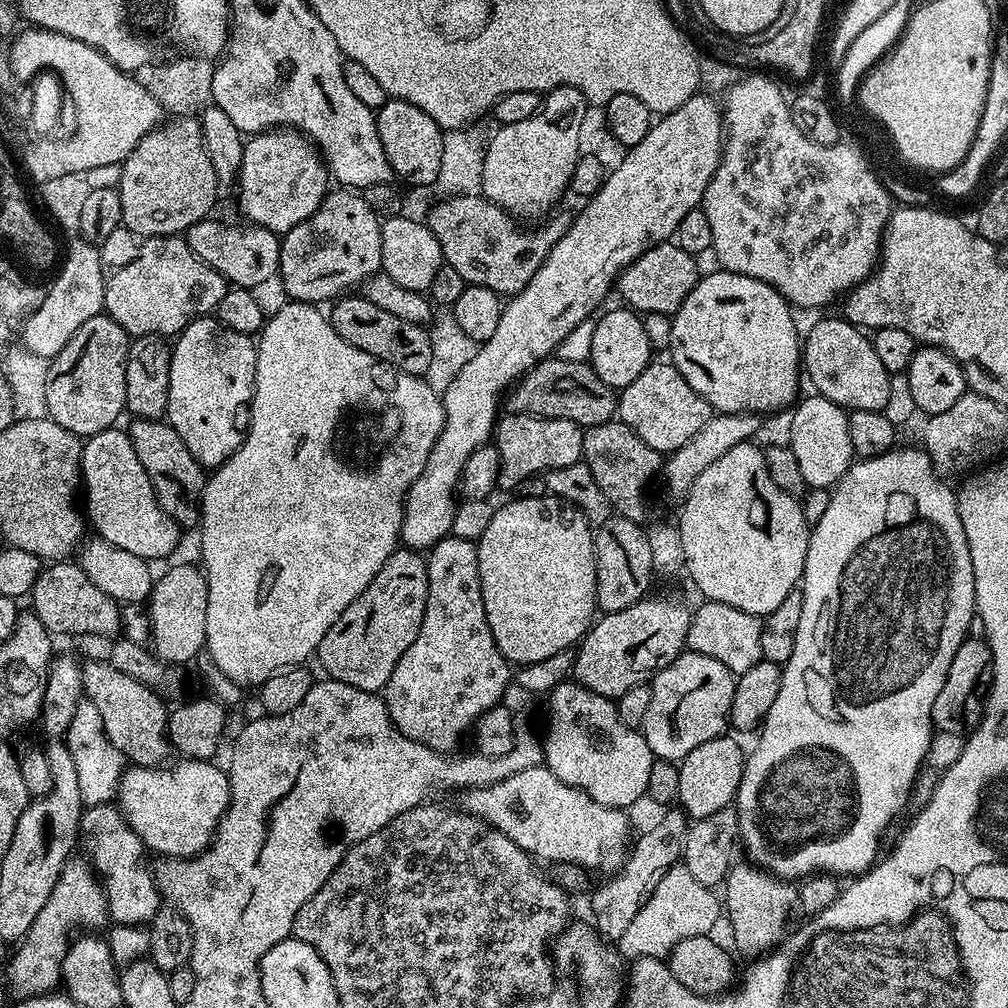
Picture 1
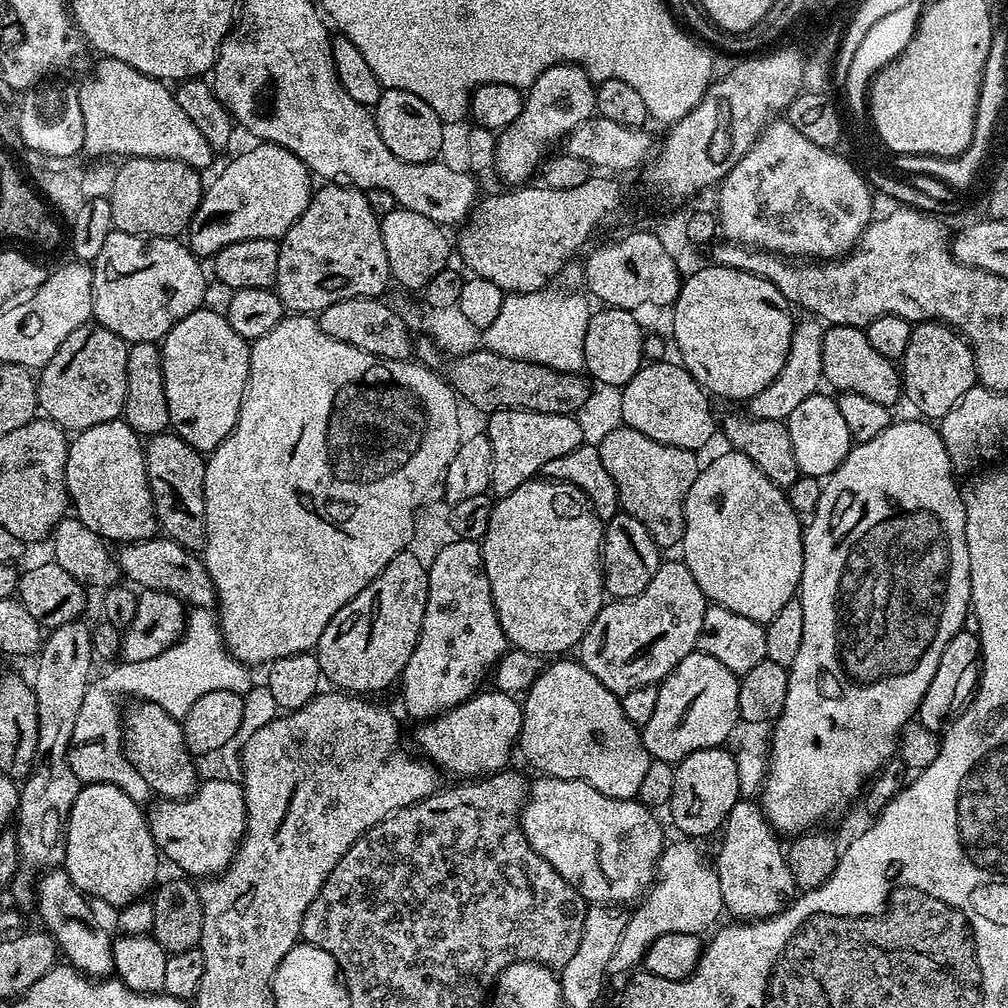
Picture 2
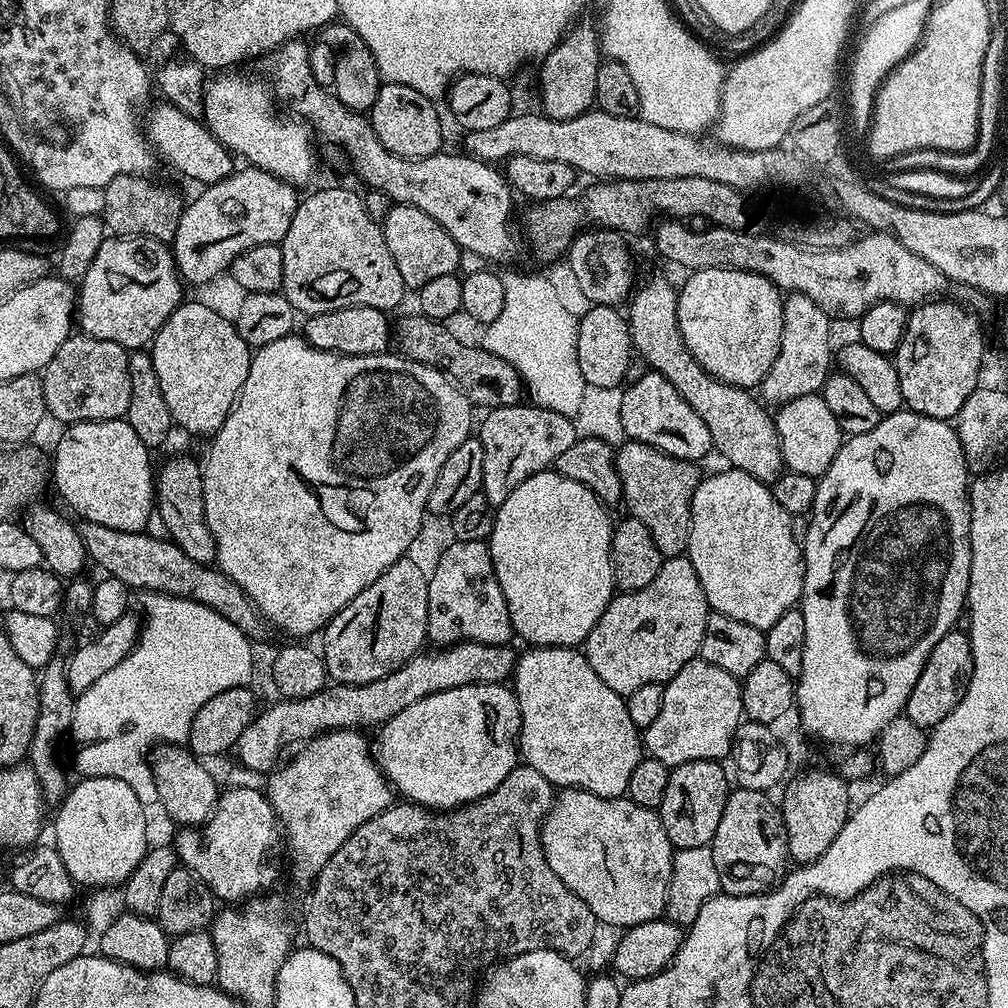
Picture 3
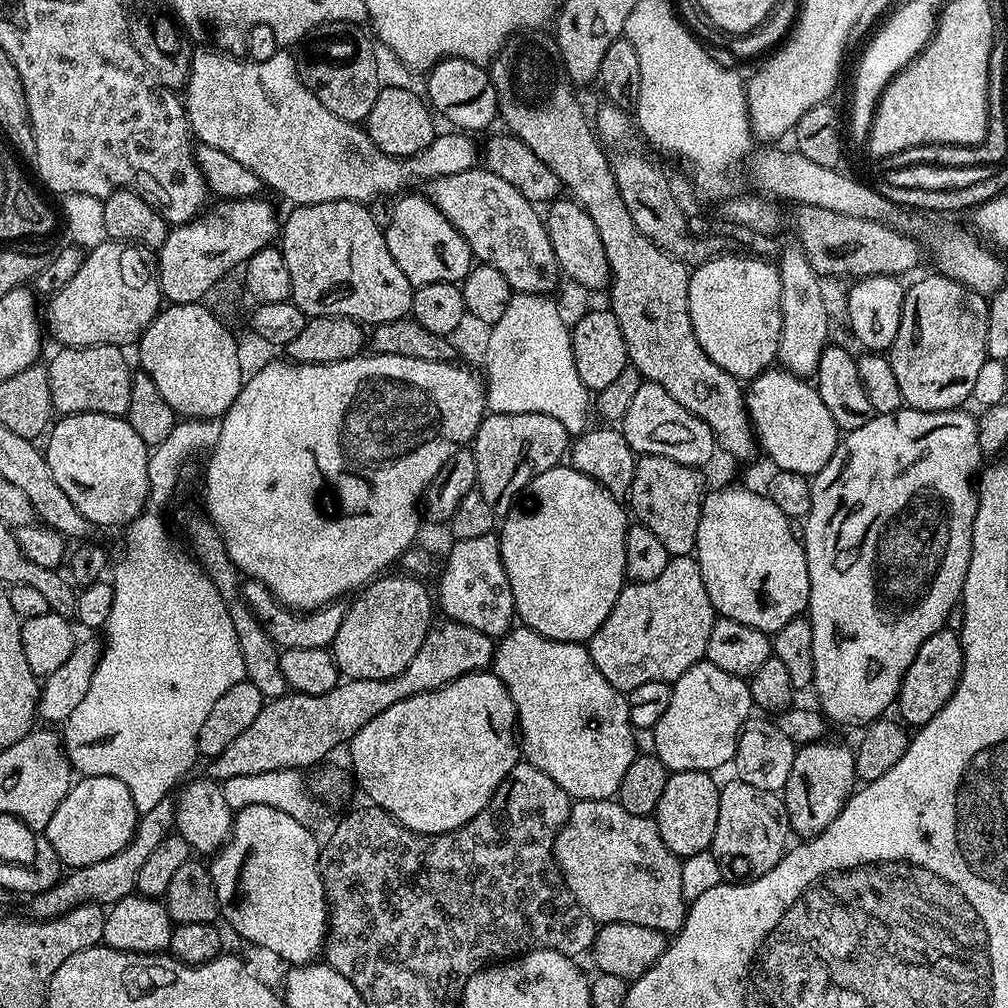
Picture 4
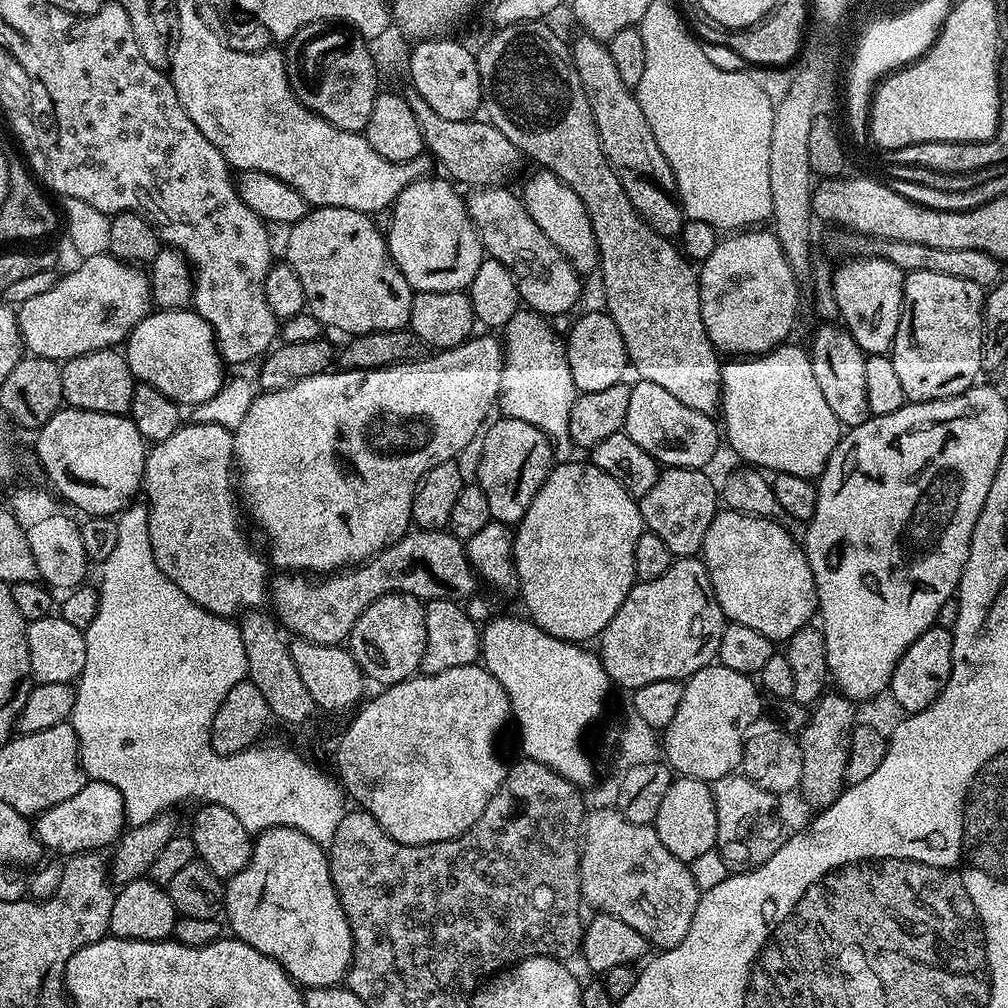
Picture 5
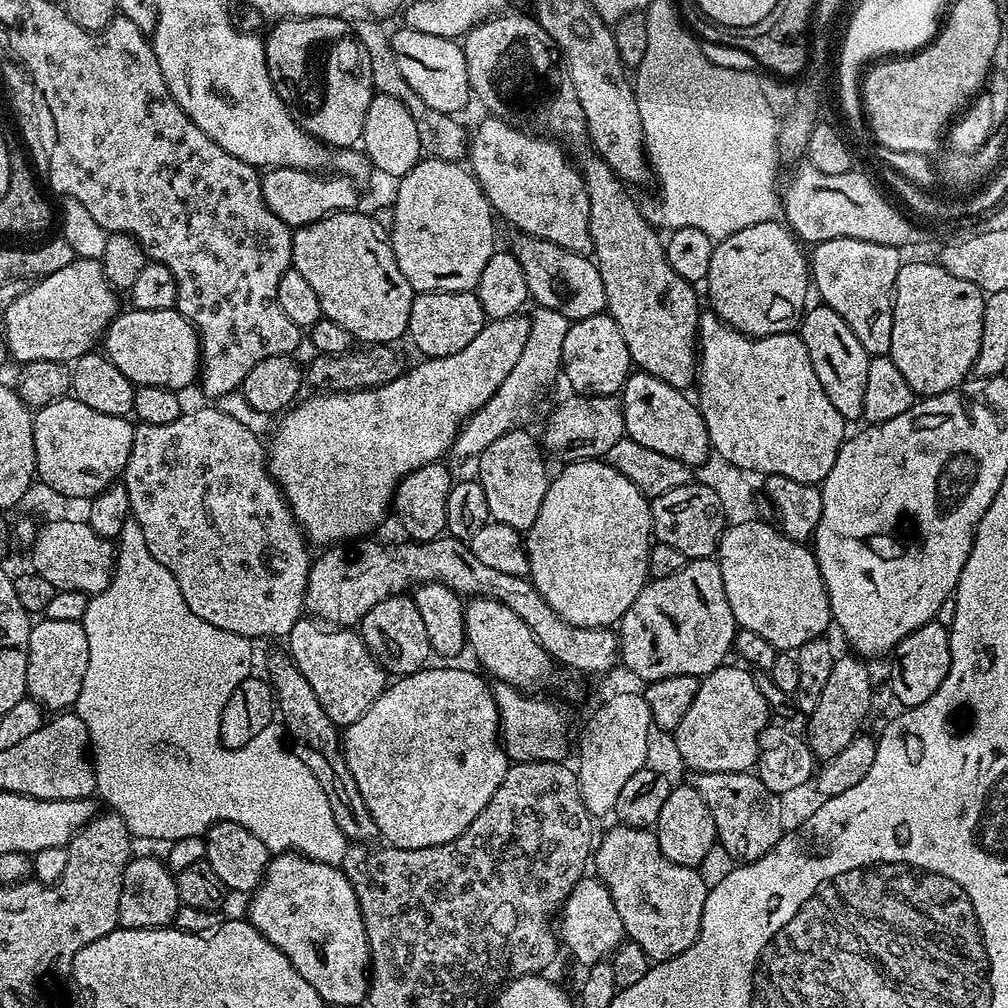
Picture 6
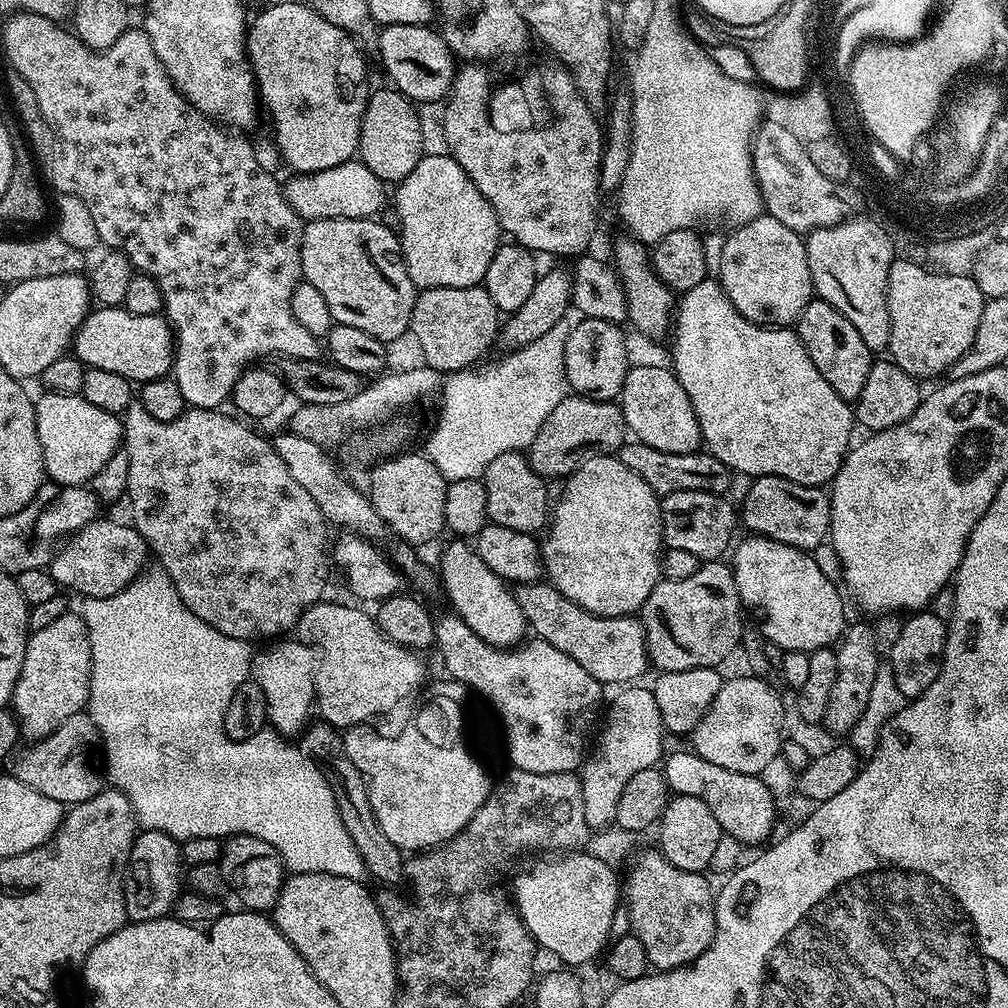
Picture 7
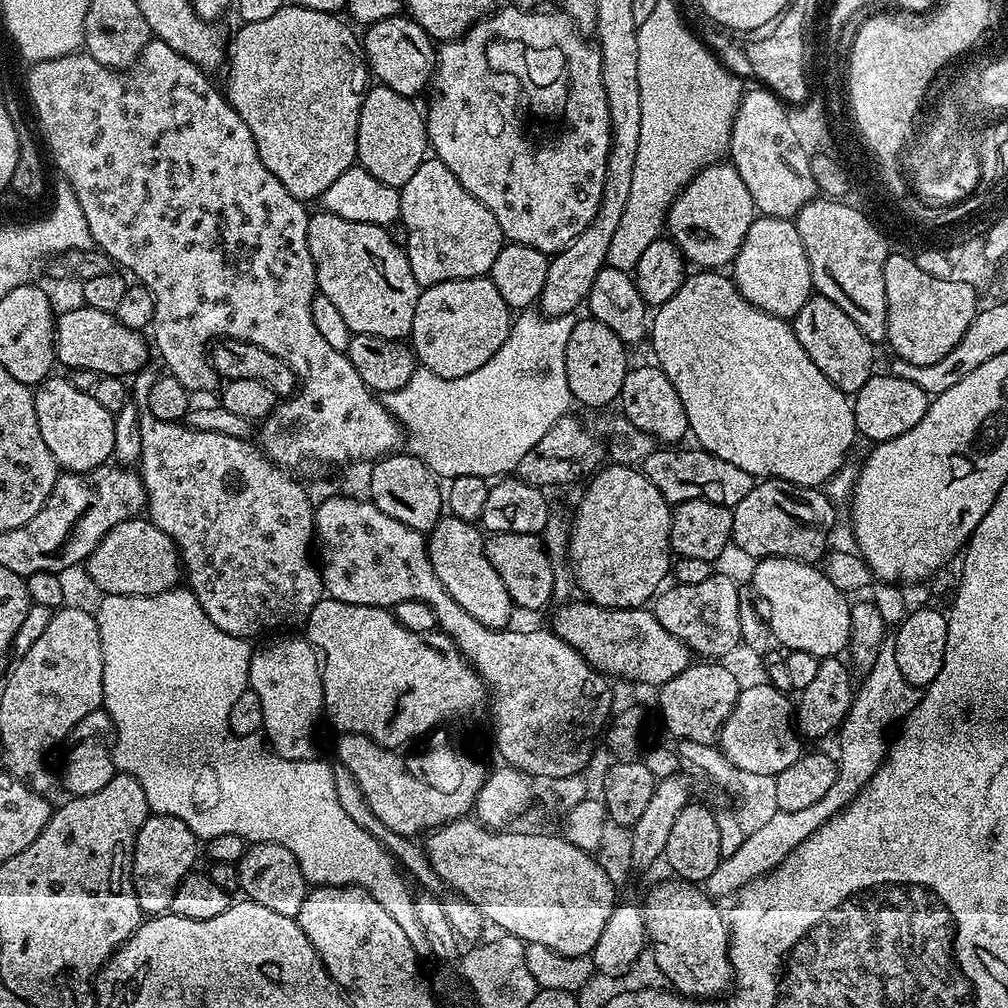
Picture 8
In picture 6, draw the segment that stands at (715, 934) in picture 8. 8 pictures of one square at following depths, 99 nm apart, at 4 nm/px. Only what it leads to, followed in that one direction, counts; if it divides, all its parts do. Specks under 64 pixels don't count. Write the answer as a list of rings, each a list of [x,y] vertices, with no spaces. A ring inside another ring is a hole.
[[[615,826],[603,833],[601,844],[594,849],[595,875],[610,890],[614,906],[618,906],[618,918],[624,923],[624,934],[645,951],[649,961],[669,960],[682,954],[698,938],[702,926],[702,910],[706,906],[708,887],[702,882],[697,869],[678,866],[662,854],[655,831],[647,828]]]

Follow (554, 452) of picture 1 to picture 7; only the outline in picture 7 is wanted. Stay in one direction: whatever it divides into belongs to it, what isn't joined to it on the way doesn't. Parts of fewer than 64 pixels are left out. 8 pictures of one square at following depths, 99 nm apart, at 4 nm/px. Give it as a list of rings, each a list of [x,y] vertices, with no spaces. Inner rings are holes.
[[[507,452],[498,454],[494,462],[483,474],[486,490],[486,506],[488,519],[498,526],[506,526],[506,530],[539,533],[550,520],[550,500],[548,504],[548,488],[546,480],[533,470],[524,452]]]

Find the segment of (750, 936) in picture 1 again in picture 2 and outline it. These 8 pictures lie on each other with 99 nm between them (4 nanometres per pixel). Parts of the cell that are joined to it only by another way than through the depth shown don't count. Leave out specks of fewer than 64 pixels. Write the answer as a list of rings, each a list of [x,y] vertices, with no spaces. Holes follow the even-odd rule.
[[[752,800],[737,801],[721,829],[720,838],[722,842],[714,859],[714,869],[720,882],[723,909],[738,920],[768,919],[783,911],[795,897],[795,880],[788,866],[787,855],[777,842],[777,833],[773,831],[759,805]]]

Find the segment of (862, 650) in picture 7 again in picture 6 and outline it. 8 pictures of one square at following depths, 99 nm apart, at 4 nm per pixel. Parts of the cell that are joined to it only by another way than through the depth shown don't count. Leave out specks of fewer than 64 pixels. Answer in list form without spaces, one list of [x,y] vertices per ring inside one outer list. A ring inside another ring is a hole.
[[[856,654],[837,655],[833,668],[830,670],[830,678],[826,682],[825,688],[822,690],[822,698],[818,698],[818,706],[814,706],[814,710],[807,717],[808,733],[806,739],[809,747],[817,761],[823,762],[834,758],[834,754],[839,754],[841,750],[846,750],[846,746],[850,746],[850,742],[854,737],[861,735],[864,719],[868,716],[868,711],[872,708],[872,676],[868,673],[868,668],[863,659]]]

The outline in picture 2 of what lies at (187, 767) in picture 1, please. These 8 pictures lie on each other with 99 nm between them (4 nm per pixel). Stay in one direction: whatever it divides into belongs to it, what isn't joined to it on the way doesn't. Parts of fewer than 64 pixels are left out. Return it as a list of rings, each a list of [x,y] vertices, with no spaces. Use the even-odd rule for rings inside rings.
[[[208,780],[199,785],[196,791],[185,800],[161,799],[160,804],[153,803],[147,813],[150,834],[154,838],[157,849],[165,861],[168,860],[176,868],[181,868],[181,873],[189,877],[211,878],[227,868],[228,864],[236,857],[236,850],[240,846],[240,840],[244,836],[246,826],[246,802],[244,790],[239,783],[232,780]]]

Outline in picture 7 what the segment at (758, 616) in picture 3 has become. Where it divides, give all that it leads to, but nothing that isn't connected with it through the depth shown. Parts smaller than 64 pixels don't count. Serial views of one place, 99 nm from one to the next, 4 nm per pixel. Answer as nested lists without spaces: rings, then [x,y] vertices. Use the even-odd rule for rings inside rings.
[[[764,536],[745,537],[735,545],[730,567],[741,601],[764,615],[763,639],[769,645],[777,644],[784,652],[811,654],[835,645],[846,627],[844,600],[831,578],[820,569],[815,555]]]

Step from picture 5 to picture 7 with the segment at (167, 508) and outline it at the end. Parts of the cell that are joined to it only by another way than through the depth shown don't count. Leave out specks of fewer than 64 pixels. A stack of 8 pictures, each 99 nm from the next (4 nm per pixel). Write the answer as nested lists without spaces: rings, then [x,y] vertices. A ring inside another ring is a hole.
[[[134,402],[130,405],[124,413],[122,413],[122,448],[129,455],[129,478],[128,487],[126,491],[126,500],[132,503],[132,517],[130,517],[131,523],[142,534],[142,538],[147,542],[151,555],[160,559],[159,567],[163,571],[167,572],[169,578],[174,582],[174,586],[178,590],[178,594],[182,598],[182,602],[186,602],[186,606],[190,610],[194,610],[194,614],[198,614],[198,618],[202,618],[202,622],[206,622],[210,626],[214,626],[214,630],[218,630],[222,634],[226,634],[230,638],[238,638],[239,640],[247,640],[249,642],[257,642],[256,640],[264,640],[267,636],[276,636],[274,638],[283,637],[283,632],[292,632],[295,629],[297,622],[302,618],[302,614],[306,614],[306,610],[310,610],[310,606],[321,603],[322,597],[320,596],[324,592],[324,587],[328,584],[328,568],[330,572],[330,560],[326,555],[326,549],[330,544],[330,536],[328,540],[329,525],[326,523],[322,514],[322,510],[318,508],[318,503],[314,502],[314,499],[306,492],[305,487],[301,485],[290,474],[290,470],[287,469],[286,464],[282,458],[278,456],[273,448],[273,441],[265,438],[259,431],[254,430],[251,432],[247,428],[247,423],[241,422],[239,419],[231,420],[228,416],[223,416],[223,411],[213,409],[198,409],[189,407],[178,418],[174,418],[174,422],[158,422],[158,418],[150,418],[150,414],[146,414],[146,410],[140,405],[139,402]]]

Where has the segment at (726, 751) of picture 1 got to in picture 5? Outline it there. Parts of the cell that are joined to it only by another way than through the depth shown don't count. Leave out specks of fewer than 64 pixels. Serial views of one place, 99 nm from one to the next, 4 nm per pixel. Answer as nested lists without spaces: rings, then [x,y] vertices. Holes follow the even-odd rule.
[[[677,775],[658,805],[654,827],[658,838],[662,838],[662,846],[666,846],[666,850],[670,850],[670,854],[679,860],[691,862],[706,851],[715,849],[718,814],[715,813],[713,785],[706,780]]]

